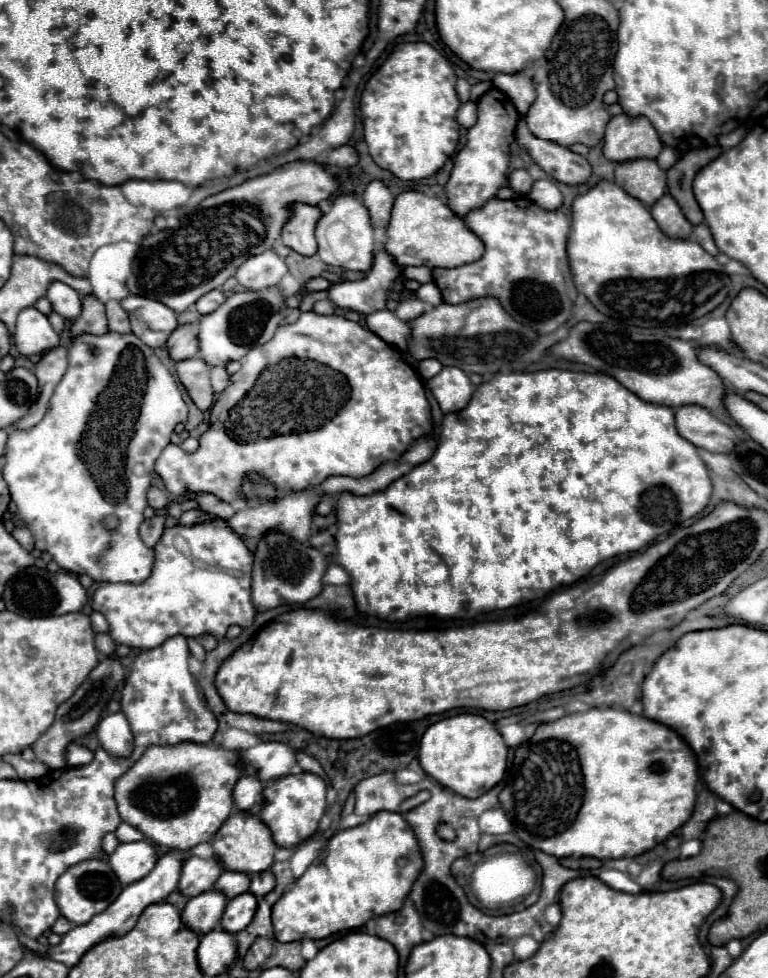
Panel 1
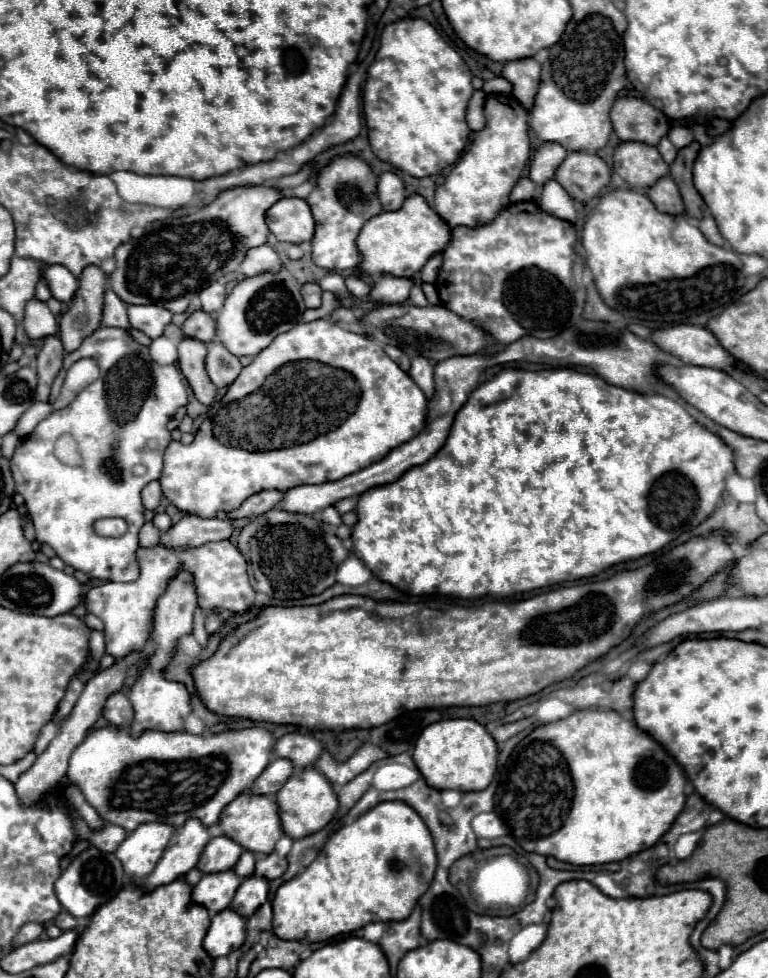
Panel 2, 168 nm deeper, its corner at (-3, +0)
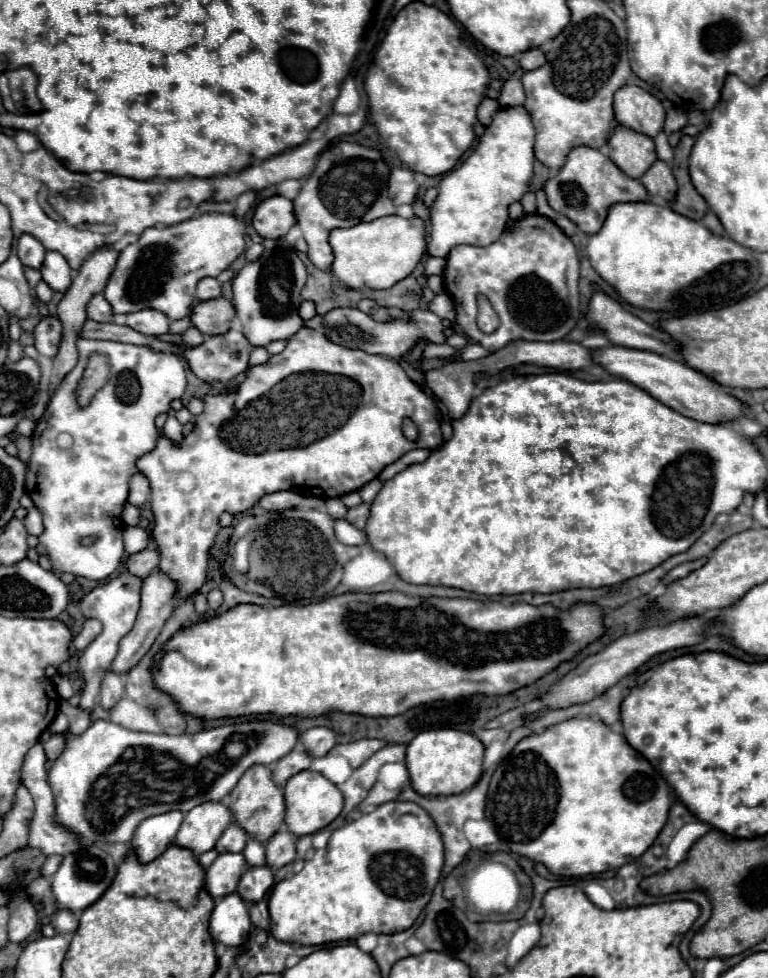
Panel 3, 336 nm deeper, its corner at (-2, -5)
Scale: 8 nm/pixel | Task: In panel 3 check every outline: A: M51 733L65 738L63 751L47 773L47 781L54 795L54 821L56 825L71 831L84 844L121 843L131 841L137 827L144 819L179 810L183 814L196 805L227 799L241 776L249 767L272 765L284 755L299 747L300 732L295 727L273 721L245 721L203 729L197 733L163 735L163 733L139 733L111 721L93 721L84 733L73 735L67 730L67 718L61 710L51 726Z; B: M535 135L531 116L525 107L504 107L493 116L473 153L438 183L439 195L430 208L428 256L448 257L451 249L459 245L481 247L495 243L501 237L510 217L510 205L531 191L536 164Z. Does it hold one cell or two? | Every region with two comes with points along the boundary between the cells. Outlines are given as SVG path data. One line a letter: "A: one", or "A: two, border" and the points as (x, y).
A: one
B: one

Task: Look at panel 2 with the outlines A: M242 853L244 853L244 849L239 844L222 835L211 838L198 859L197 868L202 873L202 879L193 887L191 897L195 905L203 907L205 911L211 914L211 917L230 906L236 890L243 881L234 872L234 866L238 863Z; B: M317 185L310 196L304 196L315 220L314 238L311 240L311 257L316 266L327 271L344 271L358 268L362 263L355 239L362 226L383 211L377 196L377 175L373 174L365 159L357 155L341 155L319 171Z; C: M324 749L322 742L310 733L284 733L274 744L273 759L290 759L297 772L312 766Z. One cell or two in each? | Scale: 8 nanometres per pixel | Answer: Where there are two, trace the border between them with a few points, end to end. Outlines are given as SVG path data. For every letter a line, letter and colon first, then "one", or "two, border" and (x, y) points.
A: two, border (233, 869), (217, 870), (214, 873), (202, 875)
B: one
C: one

